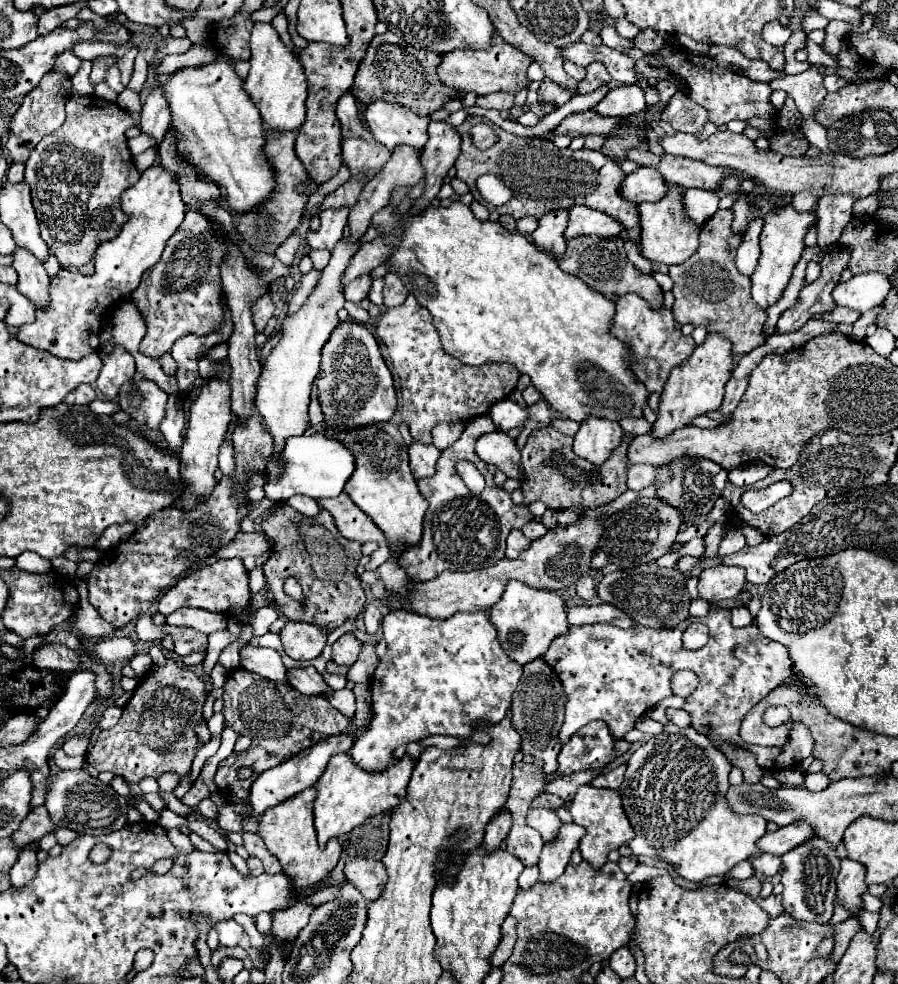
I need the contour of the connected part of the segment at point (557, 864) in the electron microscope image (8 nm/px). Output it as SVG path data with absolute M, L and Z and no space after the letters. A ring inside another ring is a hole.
M561 824L557 838L543 846L543 852L541 852L541 858L537 864L539 866L539 882L549 884L565 872L571 852L577 850L577 844L583 838L583 834L585 834L583 826Z

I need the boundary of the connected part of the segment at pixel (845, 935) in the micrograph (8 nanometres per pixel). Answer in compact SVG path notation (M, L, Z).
M849 918L834 925L834 947L832 960L838 963L843 957L851 939L862 928L858 918Z

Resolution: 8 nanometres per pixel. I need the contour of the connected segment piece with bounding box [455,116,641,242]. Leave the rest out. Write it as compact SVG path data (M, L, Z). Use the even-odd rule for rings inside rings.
M467 116L467 120L461 126L457 126L457 132L461 136L461 154L455 160L455 168L457 168L457 178L469 186L473 198L481 202L489 212L497 210L499 214L511 214L515 220L519 220L523 216L541 218L545 212L559 210L559 208L569 210L577 204L583 204L583 206L607 212L611 218L619 220L625 226L625 232L631 240L635 242L641 240L637 204L627 202L619 192L623 178L627 174L613 160L607 160L607 156L603 156L601 152L587 150L587 148L577 150L577 152L573 152L571 148L559 150L547 138L519 138L513 134L507 134L495 124L491 124L491 128L499 134L499 142L493 148L481 152L469 140L469 130L473 124L477 124L477 118ZM483 174L495 174L497 178L505 182L505 186L511 188L513 196L505 206L497 208L497 206L487 204L481 198L475 182Z

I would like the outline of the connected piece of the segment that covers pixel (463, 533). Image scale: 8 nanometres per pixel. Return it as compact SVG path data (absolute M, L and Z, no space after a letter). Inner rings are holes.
M483 414L475 418L467 428L463 430L461 438L447 450L441 452L441 458L437 462L437 472L433 478L417 480L417 486L421 494L429 502L429 510L425 512L425 524L423 524L423 538L419 548L411 548L405 554L399 556L399 564L411 576L415 582L427 582L437 578L443 570L481 570L497 564L501 558L505 558L505 540L507 534L515 528L523 528L527 522L531 522L535 516L525 506L515 506L511 502L509 492L503 488L499 490L493 484L493 476L487 472L487 464L479 460L475 454L475 442L487 432L493 432L495 424L493 420ZM459 460L469 460L475 464L475 468L485 476L487 486L481 494L473 494L461 476L455 470L455 464Z

